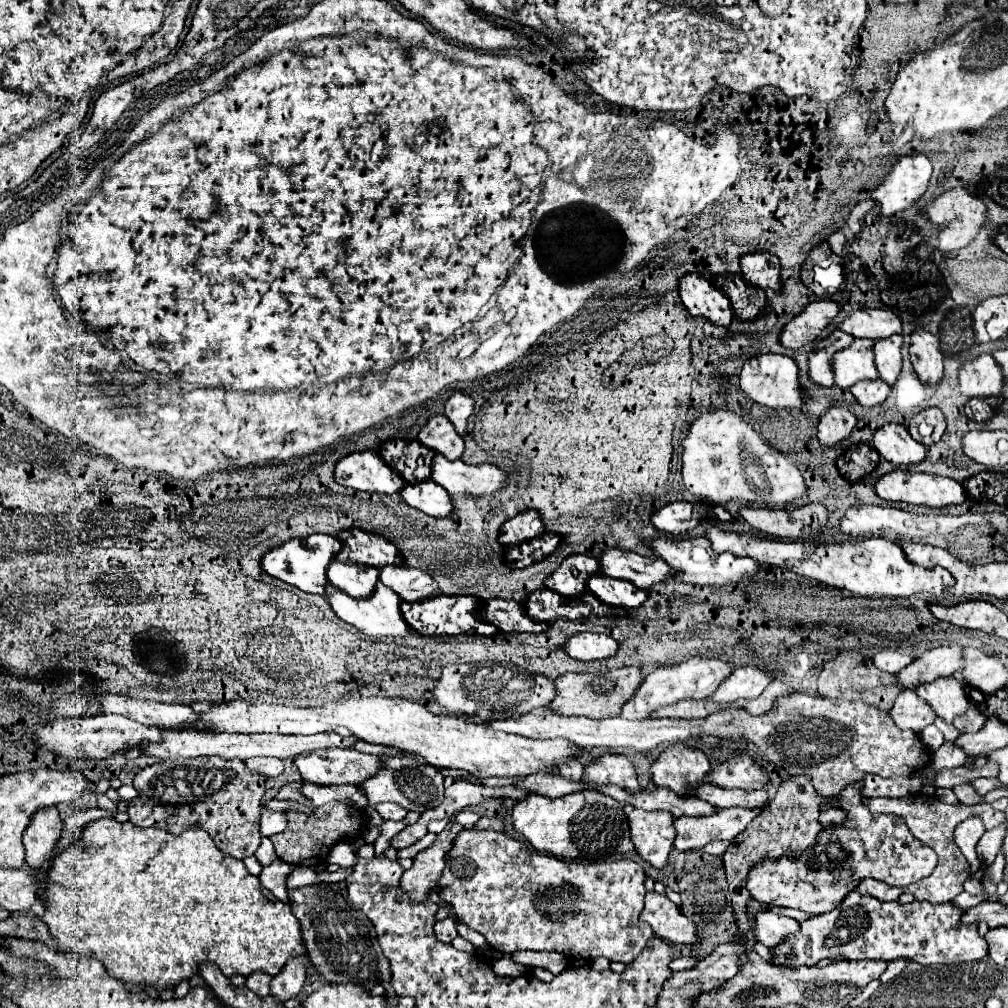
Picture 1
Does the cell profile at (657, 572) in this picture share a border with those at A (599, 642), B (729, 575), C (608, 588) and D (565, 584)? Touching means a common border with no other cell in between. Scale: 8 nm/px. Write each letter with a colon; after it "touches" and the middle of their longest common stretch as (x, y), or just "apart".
A: apart
B: touches (666, 563)
C: touches (623, 579)
D: touches (598, 565)

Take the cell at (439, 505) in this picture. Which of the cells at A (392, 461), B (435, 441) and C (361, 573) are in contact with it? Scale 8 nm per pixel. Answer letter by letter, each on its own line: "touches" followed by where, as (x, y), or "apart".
A: touches (417, 481)
B: apart
C: apart

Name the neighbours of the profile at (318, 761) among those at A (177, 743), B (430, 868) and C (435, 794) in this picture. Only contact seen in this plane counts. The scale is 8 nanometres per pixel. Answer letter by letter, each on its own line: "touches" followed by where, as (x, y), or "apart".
A: touches (322, 749)
B: apart
C: touches (371, 773)

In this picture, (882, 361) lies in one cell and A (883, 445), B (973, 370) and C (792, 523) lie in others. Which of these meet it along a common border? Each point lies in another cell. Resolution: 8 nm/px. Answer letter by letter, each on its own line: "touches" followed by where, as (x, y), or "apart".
A: apart
B: apart
C: apart

